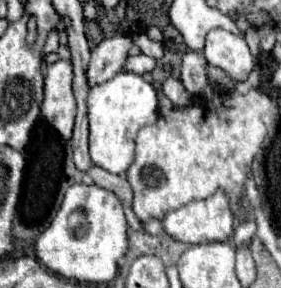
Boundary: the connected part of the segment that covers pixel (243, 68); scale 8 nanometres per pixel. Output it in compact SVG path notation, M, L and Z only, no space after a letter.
M213 29L207 35L203 55L209 61L209 65L221 67L237 81L245 81L257 65L255 57L247 47L247 41L241 35L235 35L225 29Z

